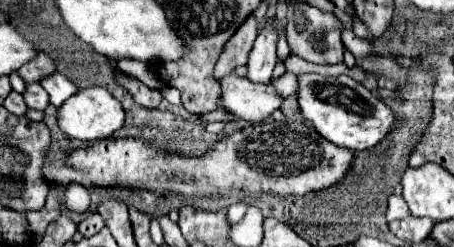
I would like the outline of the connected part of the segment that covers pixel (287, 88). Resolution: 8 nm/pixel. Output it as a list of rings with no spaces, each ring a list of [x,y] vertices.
[[[284,73],[278,79],[272,79],[272,87],[280,97],[288,97],[296,91],[296,75],[294,73]]]

